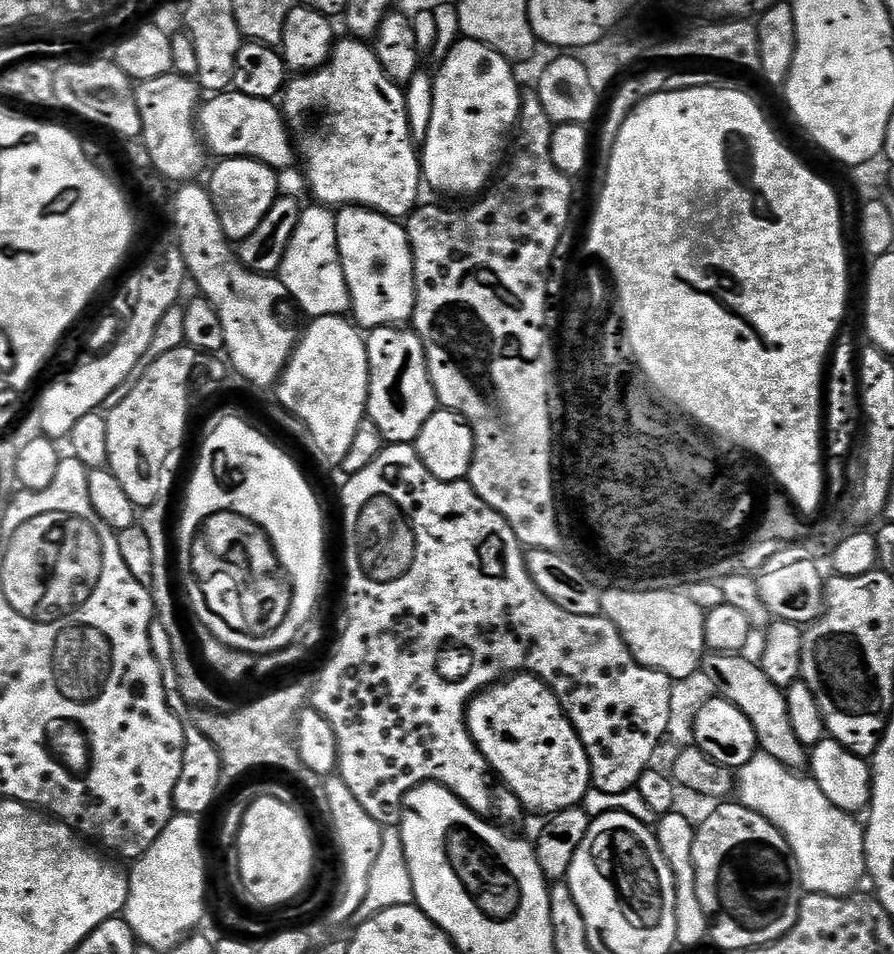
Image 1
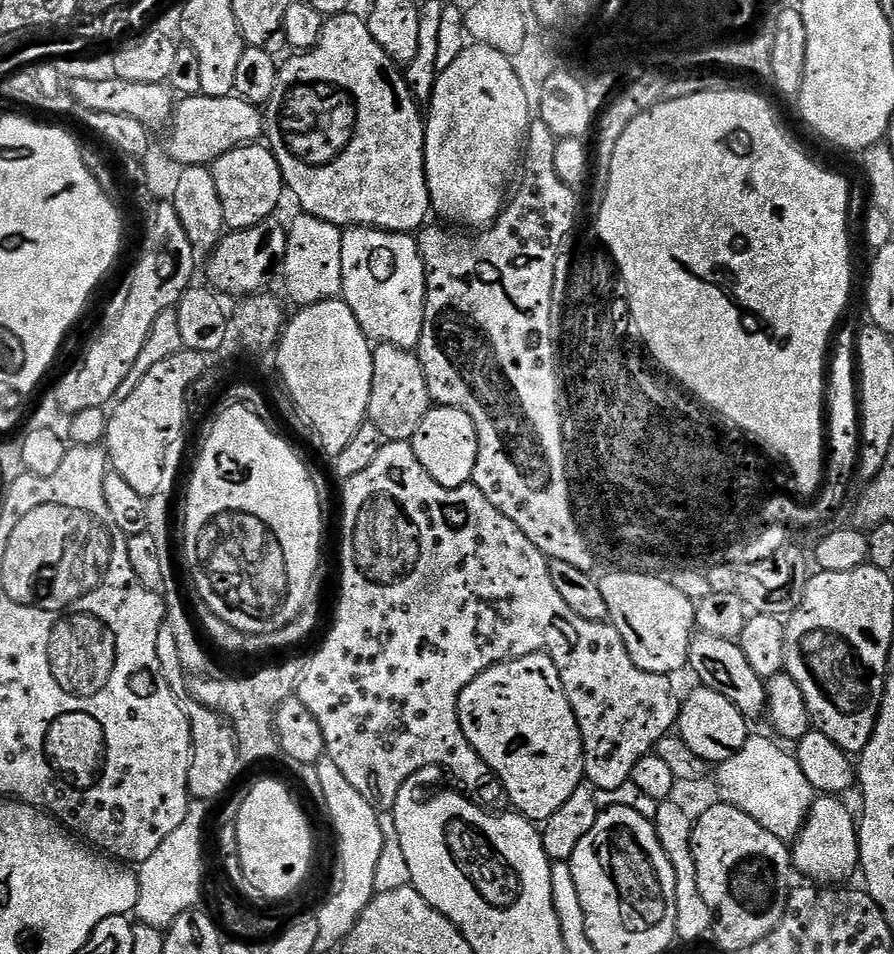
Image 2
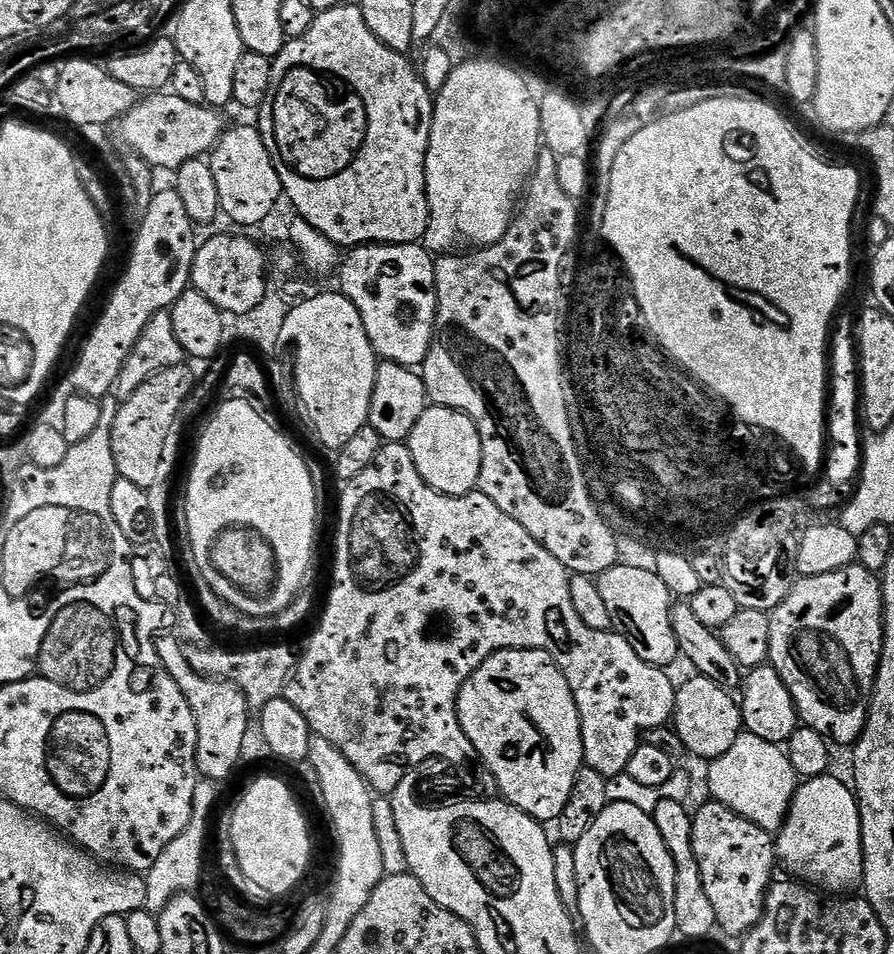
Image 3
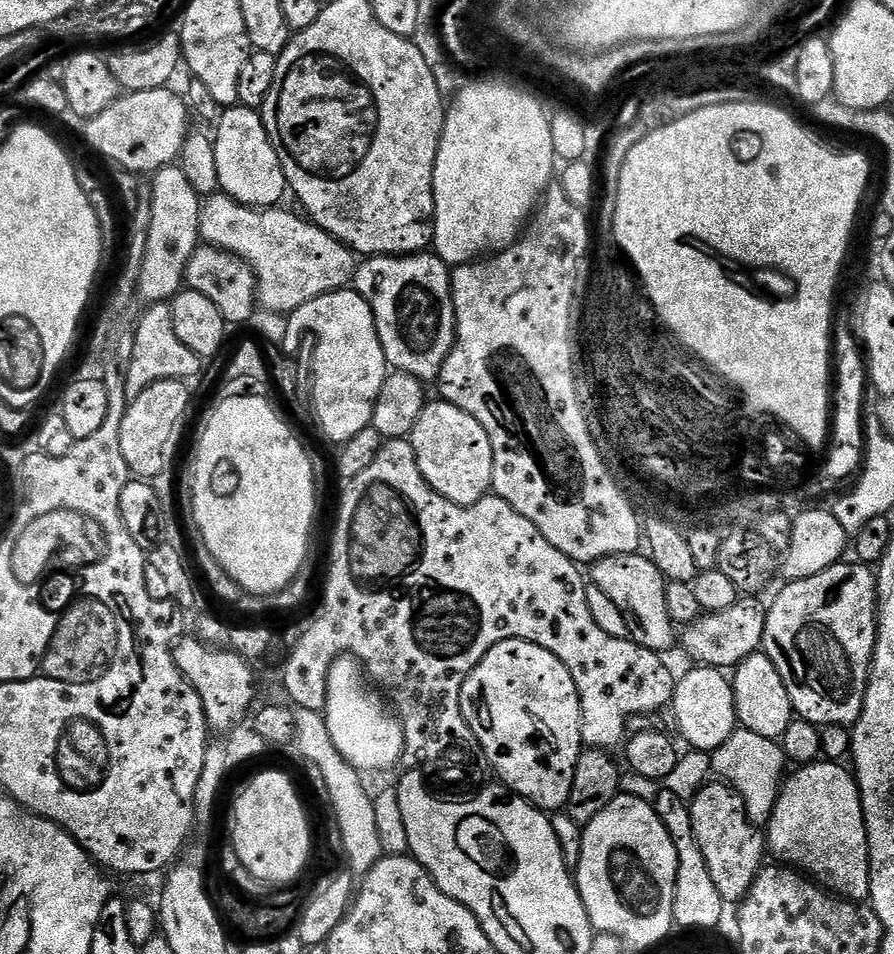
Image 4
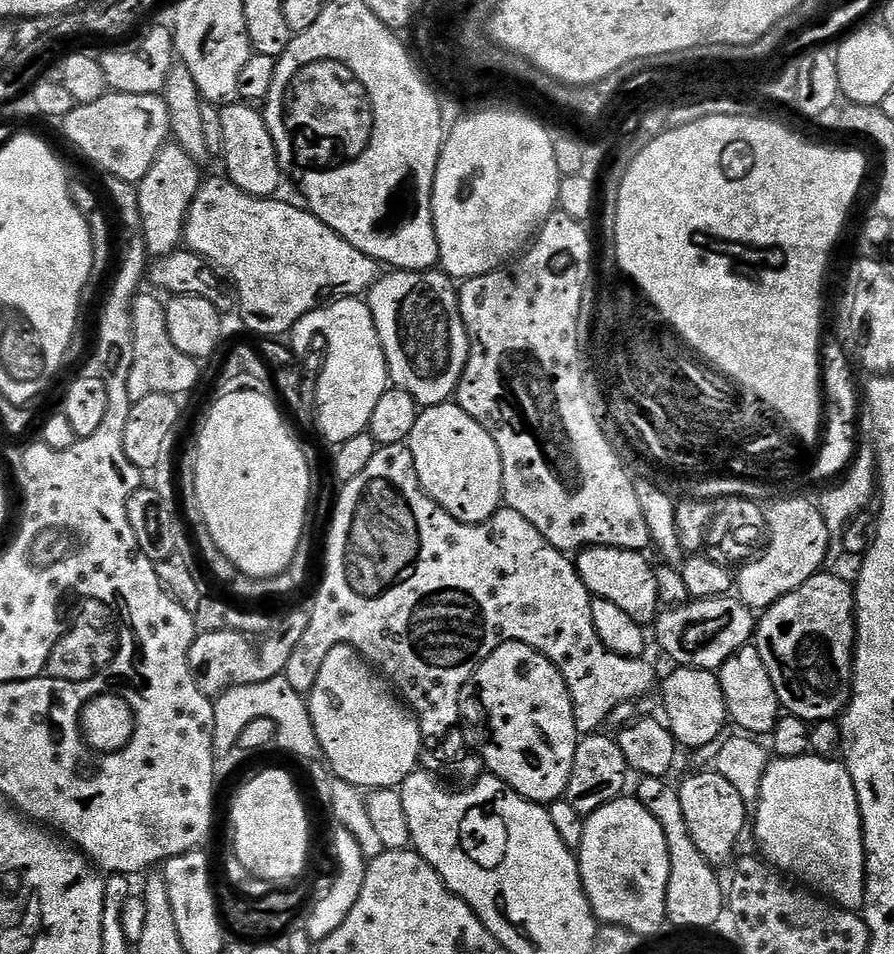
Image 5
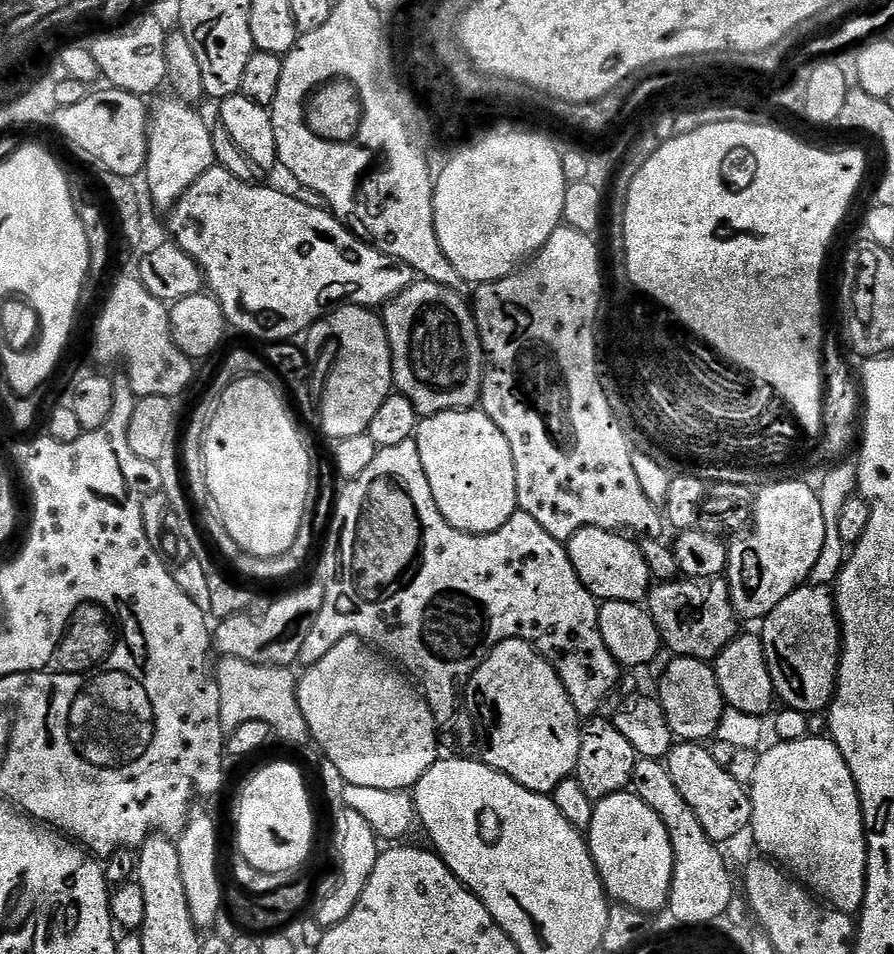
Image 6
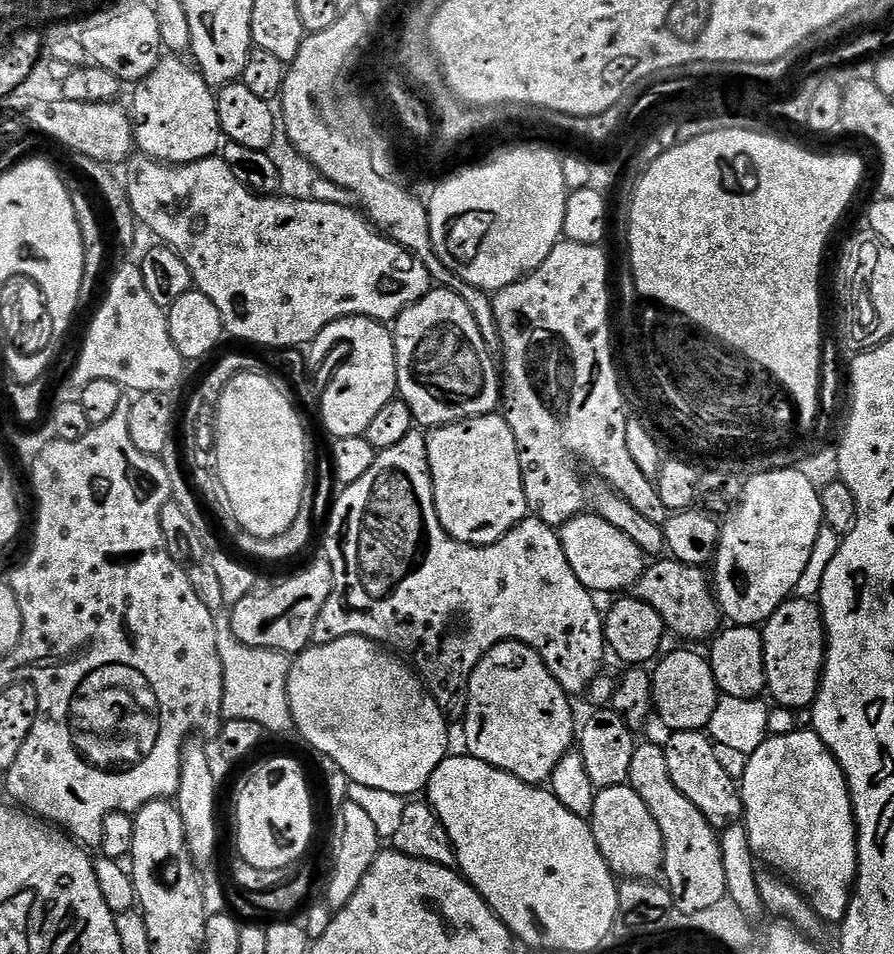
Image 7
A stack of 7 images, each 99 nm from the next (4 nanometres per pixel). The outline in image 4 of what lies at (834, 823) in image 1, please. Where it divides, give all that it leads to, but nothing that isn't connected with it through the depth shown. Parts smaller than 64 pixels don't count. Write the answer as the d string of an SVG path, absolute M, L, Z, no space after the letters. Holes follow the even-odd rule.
M737 727L730 738L726 738L726 742L711 753L711 771L720 775L717 777L740 795L748 821L757 826L767 825L772 817L780 796L780 785L786 776L784 768L784 750L777 741L762 738L762 734L754 734L742 727Z

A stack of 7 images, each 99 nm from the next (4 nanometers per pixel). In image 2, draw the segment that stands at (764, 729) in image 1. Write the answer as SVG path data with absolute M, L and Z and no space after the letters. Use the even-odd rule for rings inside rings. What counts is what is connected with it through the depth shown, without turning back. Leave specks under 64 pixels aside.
M697 631L692 637L688 667L698 674L701 685L726 698L726 702L734 702L734 706L744 715L744 719L755 722L768 711L768 689L766 682L758 674L754 674L750 662L746 662L746 654L742 654L739 643L726 638L714 638L711 634Z

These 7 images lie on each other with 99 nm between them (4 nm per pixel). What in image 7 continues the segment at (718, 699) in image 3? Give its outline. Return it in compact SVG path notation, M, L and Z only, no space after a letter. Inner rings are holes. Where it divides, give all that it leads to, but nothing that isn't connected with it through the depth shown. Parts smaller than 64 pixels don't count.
M677 650L665 655L655 665L652 672L654 712L672 728L673 732L682 730L698 732L707 729L715 712L717 699L718 689L711 663L705 657L703 660L698 653Z

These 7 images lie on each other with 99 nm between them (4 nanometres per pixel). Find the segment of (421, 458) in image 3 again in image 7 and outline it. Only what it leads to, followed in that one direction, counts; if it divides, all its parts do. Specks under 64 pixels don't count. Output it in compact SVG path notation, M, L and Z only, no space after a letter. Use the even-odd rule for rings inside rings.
M503 415L433 428L426 439L434 502L446 534L463 544L486 546L498 542L529 515L518 442Z

